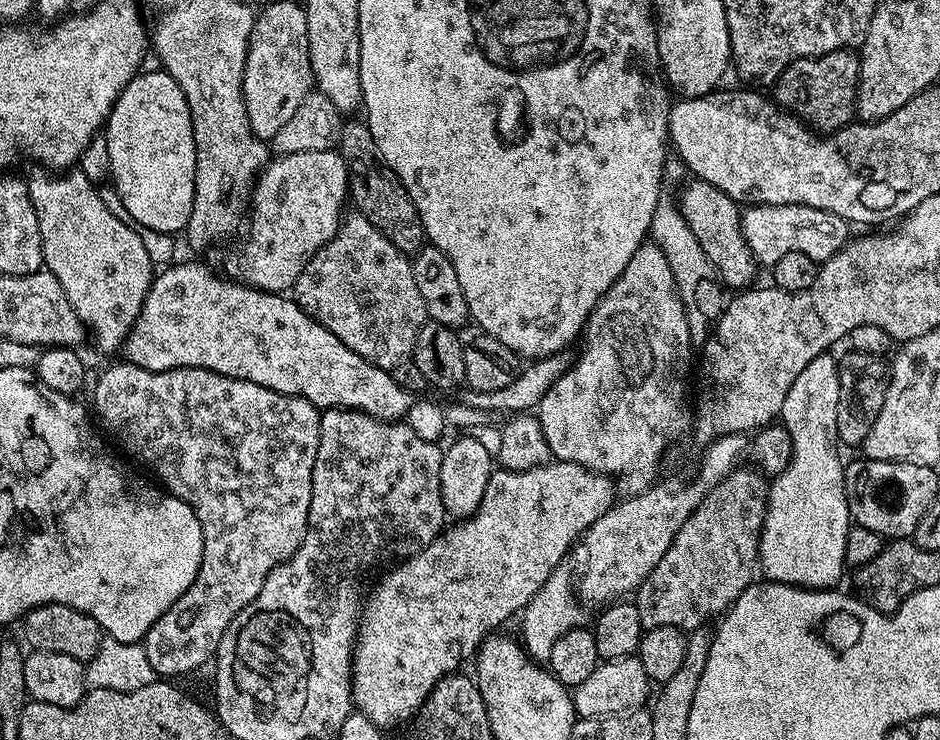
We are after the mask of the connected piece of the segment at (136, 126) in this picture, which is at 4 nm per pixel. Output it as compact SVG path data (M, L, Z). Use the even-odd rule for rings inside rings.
M141 71L124 87L122 94L112 104L112 113L106 121L108 142L108 171L111 187L116 189L122 206L129 212L133 225L141 229L171 234L183 233L190 222L190 210L194 206L194 174L196 173L196 147L190 118L190 106L186 106L186 94L174 82L168 72Z

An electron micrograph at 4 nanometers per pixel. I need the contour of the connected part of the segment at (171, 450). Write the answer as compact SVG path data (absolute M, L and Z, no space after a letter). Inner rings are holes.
M127 362L119 363L110 365L97 378L96 389L92 392L92 400L96 403L96 412L100 415L101 422L112 431L113 438L134 459L141 460L157 476L155 479L167 491L171 492L173 496L177 496L182 502L186 502L186 506L190 506L190 510L194 510L194 514L202 526L202 562L198 566L198 574L194 578L194 582L190 582L186 594L182 594L182 598L178 598L178 602L174 602L174 606L170 606L170 610L166 610L166 614L162 614L162 618L158 618L158 622L154 622L154 626L150 626L150 630L144 635L142 641L146 650L146 658L150 658L150 666L156 671L157 677L176 678L172 676L184 676L187 672L202 667L207 660L209 663L215 657L222 634L226 634L232 619L246 606L250 606L250 602L254 602L254 598L258 598L258 590L262 590L262 582L266 582L270 570L274 570L282 562L286 562L296 553L298 546L302 546L302 538L308 529L314 462L318 458L321 409L309 400L303 400L300 396L278 394L266 386L258 386L254 382L230 378L210 370L175 368L165 372L151 372Z

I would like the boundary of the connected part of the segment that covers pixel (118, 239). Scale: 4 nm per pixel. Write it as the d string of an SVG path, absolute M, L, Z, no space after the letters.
M80 169L63 174L38 171L26 183L37 215L39 234L42 235L45 269L58 278L71 308L90 331L97 346L104 352L119 351L140 316L142 302L154 279L154 265L141 240L141 233L106 208L97 185Z

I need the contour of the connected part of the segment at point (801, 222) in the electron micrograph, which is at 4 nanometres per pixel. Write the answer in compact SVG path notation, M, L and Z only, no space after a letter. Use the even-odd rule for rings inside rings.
M791 203L785 206L773 204L751 205L741 215L743 236L753 256L764 266L771 266L785 254L802 253L816 263L823 263L838 249L844 247L850 238L850 225L829 211L817 210L810 206Z

